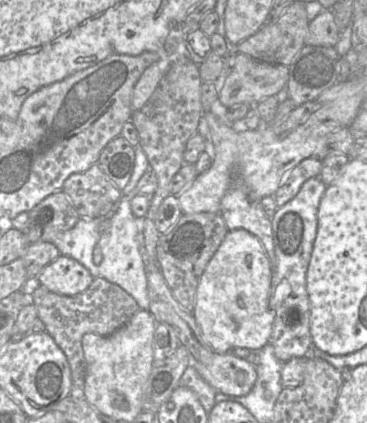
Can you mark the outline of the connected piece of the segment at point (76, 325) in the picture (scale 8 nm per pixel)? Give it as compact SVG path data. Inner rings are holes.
M94 278L84 292L76 295L60 295L40 285L29 297L29 301L37 308L38 318L45 324L46 332L53 337L67 357L72 376L71 399L85 399L86 361L82 337L86 333L110 336L140 310L139 305L124 289L104 278Z

